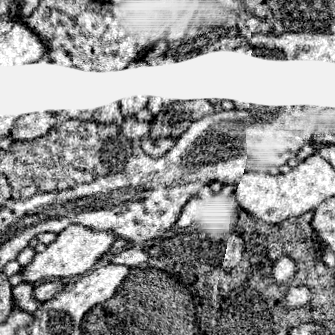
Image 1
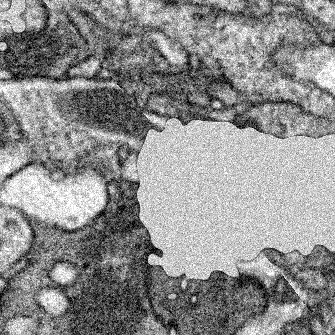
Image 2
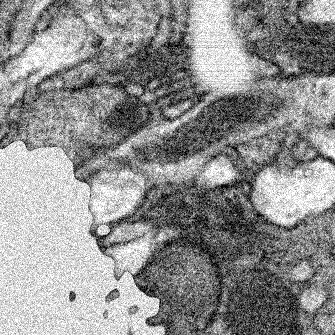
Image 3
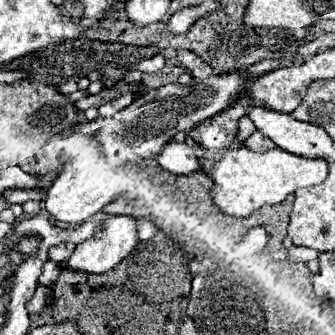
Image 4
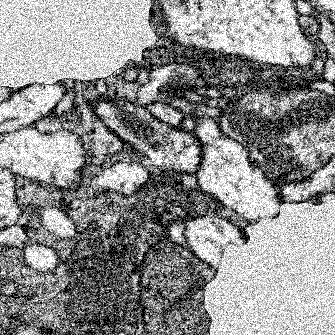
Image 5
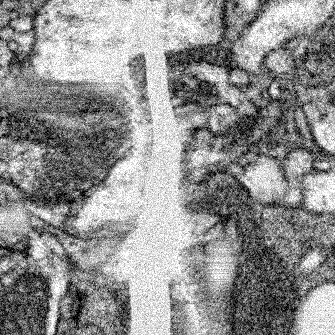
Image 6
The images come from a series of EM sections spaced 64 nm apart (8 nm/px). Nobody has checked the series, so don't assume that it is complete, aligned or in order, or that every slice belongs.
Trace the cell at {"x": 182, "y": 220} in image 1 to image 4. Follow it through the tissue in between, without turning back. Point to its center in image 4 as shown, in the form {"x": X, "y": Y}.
{"x": 179, "y": 159}

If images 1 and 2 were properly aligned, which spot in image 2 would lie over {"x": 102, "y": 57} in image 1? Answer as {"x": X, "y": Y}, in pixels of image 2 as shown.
{"x": 254, "y": 74}

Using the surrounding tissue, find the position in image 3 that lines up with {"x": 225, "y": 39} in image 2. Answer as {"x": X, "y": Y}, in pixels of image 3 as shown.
{"x": 142, "y": 18}

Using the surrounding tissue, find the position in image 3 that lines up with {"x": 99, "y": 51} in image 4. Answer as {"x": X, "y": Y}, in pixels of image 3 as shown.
{"x": 164, "y": 54}

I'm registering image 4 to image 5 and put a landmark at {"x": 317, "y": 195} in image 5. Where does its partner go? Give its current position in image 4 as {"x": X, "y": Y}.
{"x": 14, "y": 192}

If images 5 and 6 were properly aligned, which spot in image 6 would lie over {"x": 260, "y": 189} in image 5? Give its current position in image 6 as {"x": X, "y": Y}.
{"x": 87, "y": 207}

